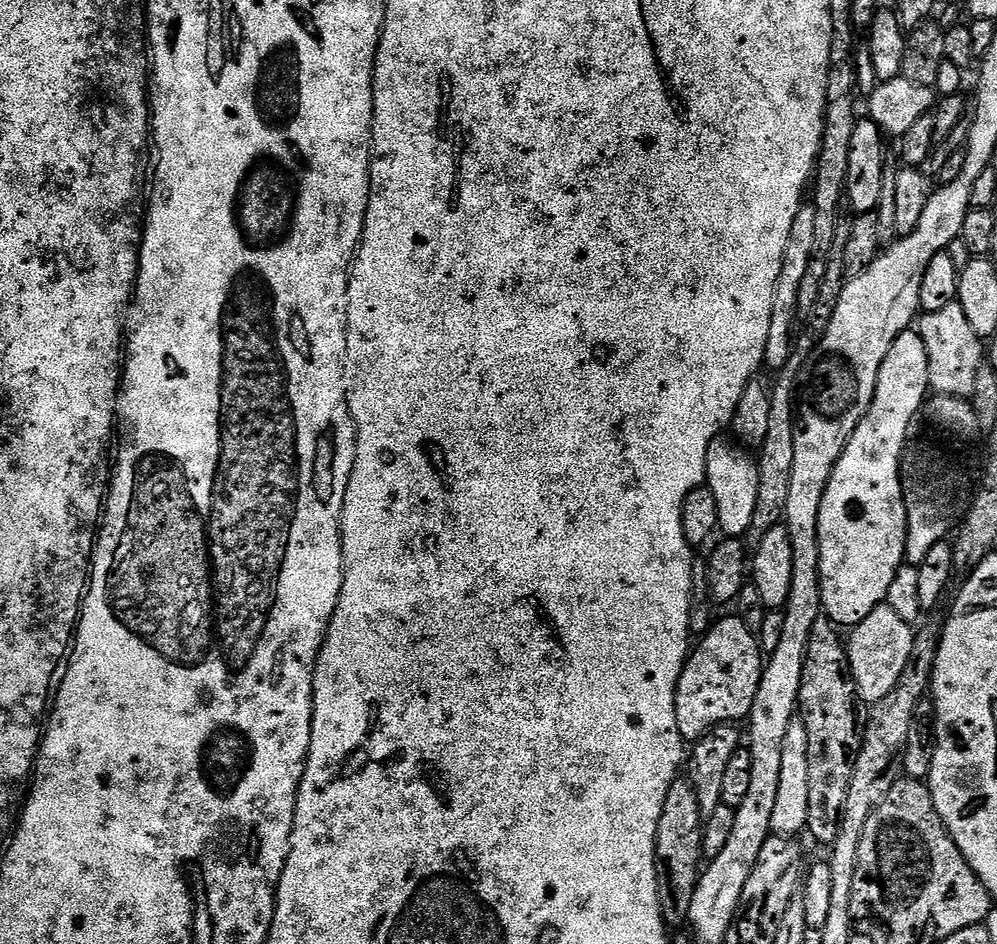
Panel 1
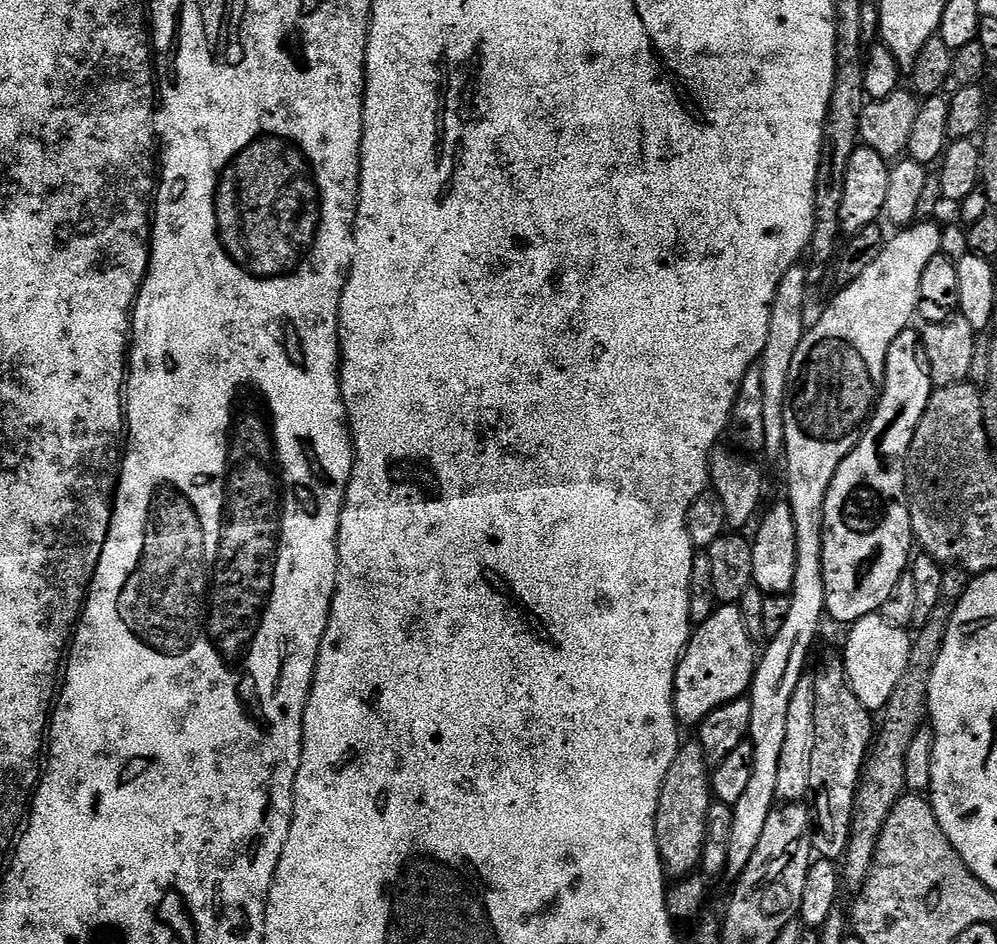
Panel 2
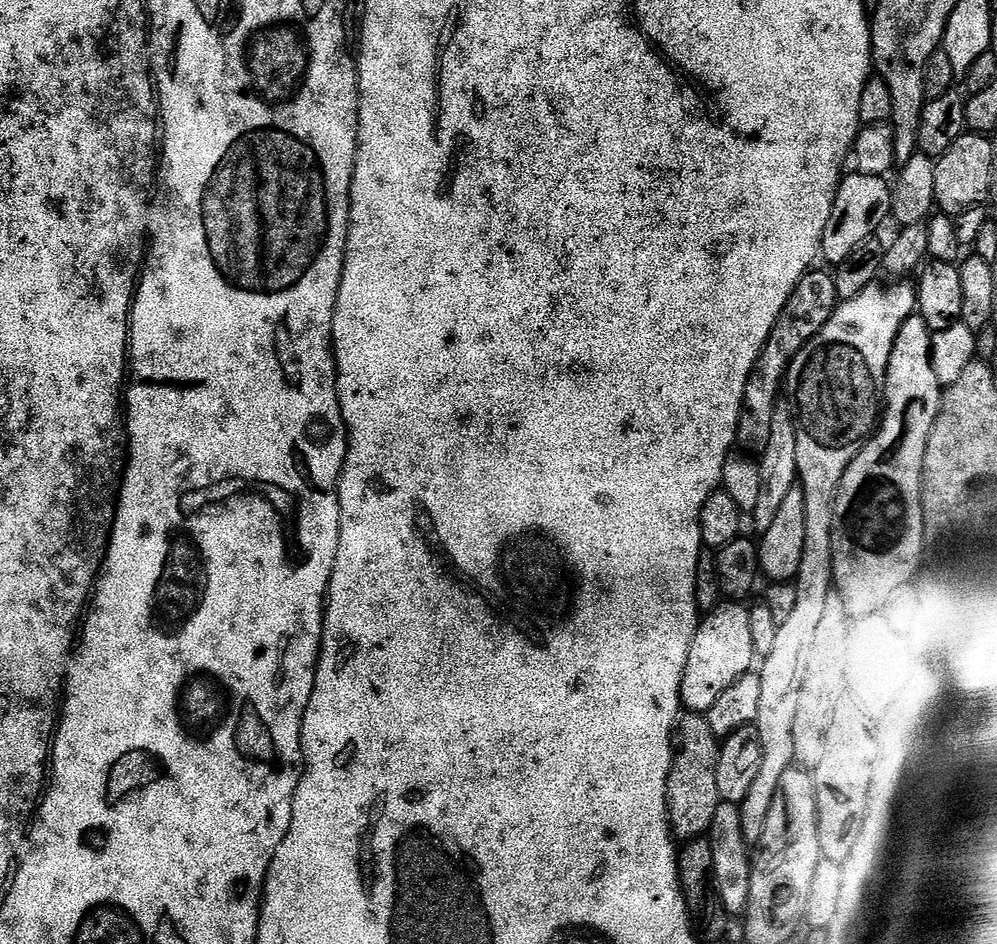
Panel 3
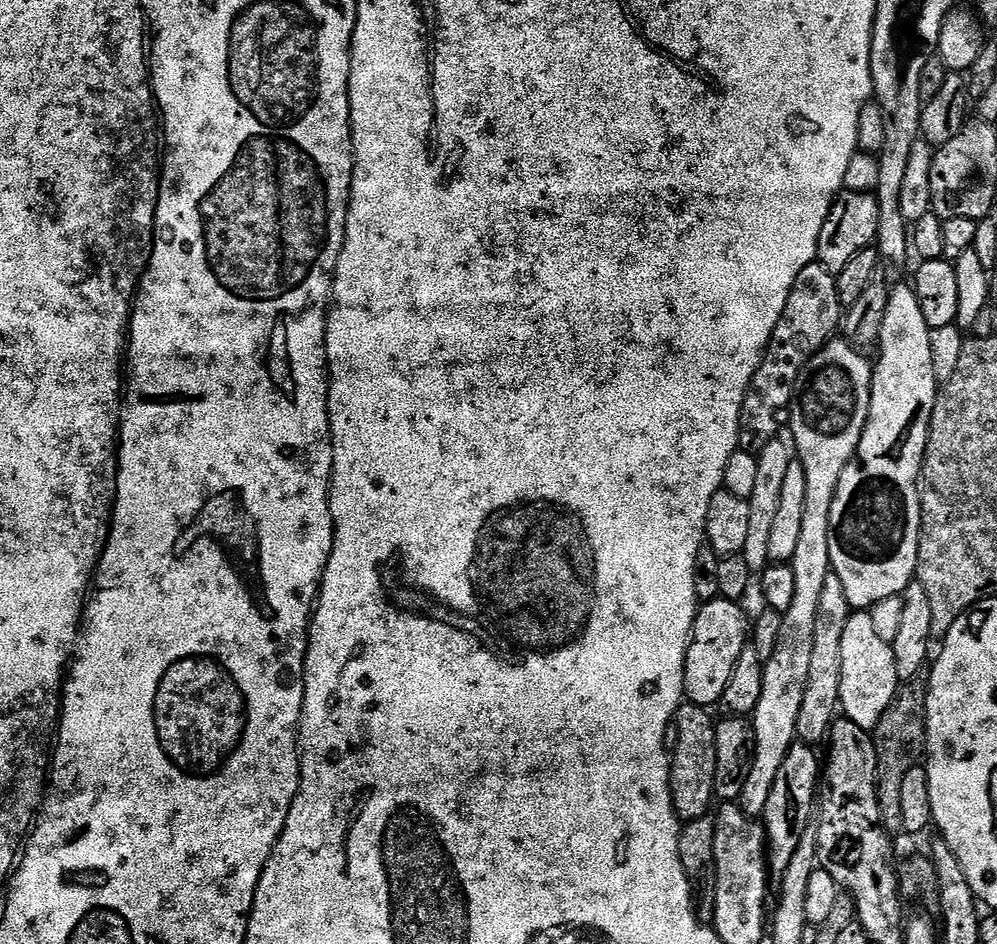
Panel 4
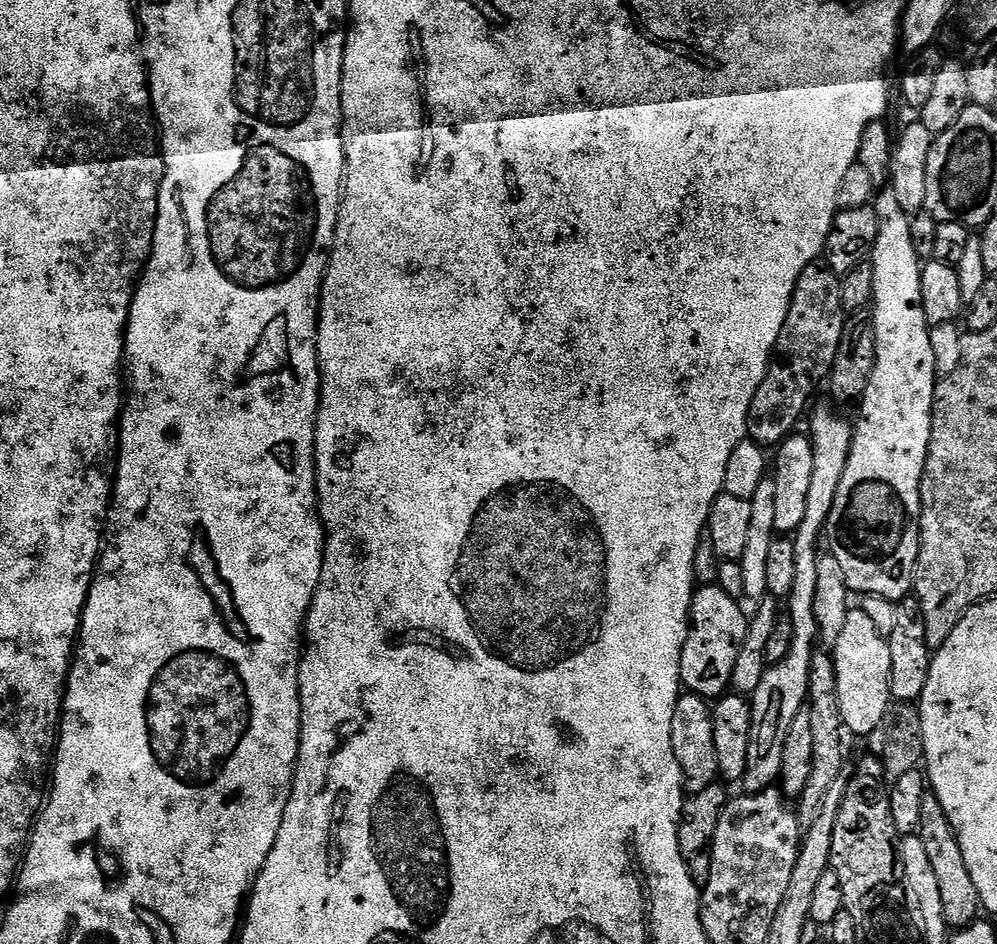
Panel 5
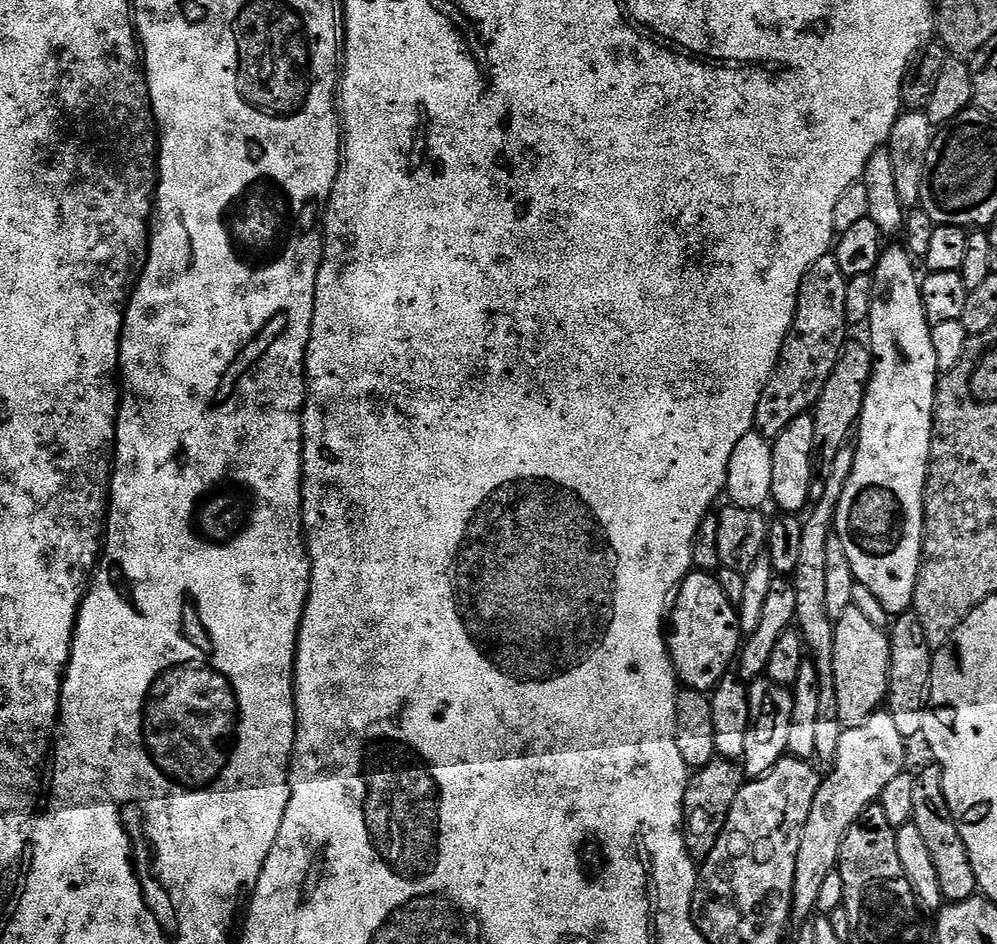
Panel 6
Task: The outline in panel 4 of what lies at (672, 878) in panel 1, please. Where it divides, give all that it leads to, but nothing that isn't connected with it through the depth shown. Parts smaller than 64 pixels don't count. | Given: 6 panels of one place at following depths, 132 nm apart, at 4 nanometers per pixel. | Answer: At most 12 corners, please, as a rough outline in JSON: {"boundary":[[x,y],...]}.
{"boundary":[[681,703],[671,749],[672,805],[681,821],[714,804],[716,720]]}

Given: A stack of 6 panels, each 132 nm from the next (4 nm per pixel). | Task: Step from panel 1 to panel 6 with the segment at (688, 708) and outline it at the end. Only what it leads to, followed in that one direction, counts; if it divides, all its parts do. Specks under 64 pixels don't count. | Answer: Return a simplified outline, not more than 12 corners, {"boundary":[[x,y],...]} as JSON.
{"boundary":[[710,572],[670,608],[679,683],[711,693],[742,647],[737,605]]}

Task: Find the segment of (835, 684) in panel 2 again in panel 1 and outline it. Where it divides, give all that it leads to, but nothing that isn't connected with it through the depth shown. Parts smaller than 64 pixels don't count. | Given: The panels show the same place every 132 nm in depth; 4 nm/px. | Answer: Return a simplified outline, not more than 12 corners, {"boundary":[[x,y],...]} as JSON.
{"boundary":[[823,614],[806,646],[798,718],[810,738],[806,832],[838,838],[860,753],[856,683]]}

